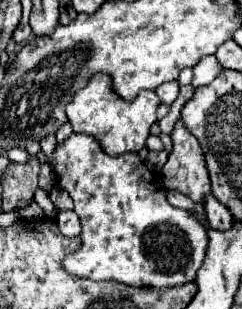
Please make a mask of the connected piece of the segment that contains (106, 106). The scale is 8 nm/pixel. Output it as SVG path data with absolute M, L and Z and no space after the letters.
M94 74L94 78L88 80L86 88L74 94L72 102L66 106L66 114L74 132L86 132L96 136L104 152L108 152L110 156L120 156L124 152L140 152L146 146L150 126L156 122L158 104L160 102L156 92L142 92L136 96L134 102L124 102L114 92L108 74Z

